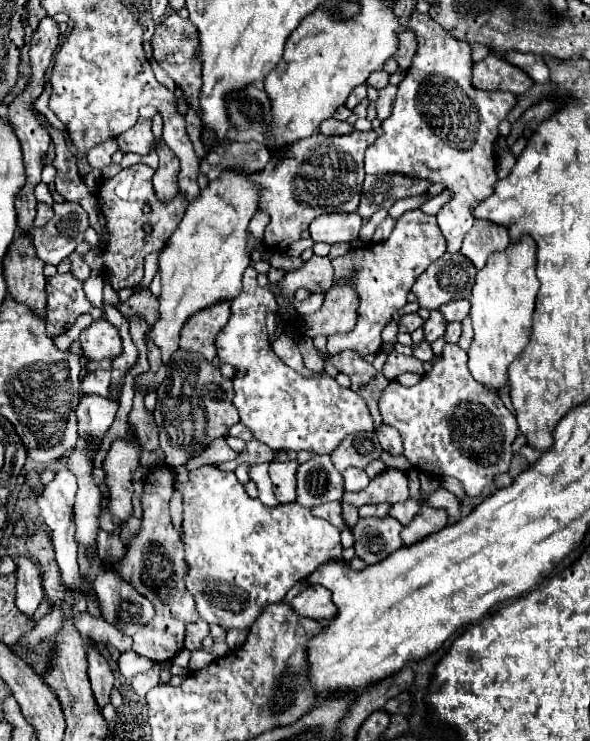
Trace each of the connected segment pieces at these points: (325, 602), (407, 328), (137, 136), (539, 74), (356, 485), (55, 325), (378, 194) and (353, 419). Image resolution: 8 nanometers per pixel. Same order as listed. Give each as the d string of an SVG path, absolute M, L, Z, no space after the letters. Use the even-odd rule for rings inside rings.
M309 585L291 601L291 605L299 615L307 615L319 621L333 619L337 615L337 607L331 599L331 591L325 589L323 585Z
M407 313L399 321L399 333L413 333L421 325L423 325L423 319L417 313Z
M139 119L129 131L125 131L123 135L117 137L119 149L123 153L139 153L139 155L147 155L151 151L151 143L153 143L153 133L151 133L151 121L149 119Z
M507 53L505 59L509 63L515 63L517 67L523 67L523 71L535 83L547 83L549 77L551 77L551 69L545 65L541 55L533 55L533 53Z
M355 467L343 471L343 479L345 479L345 489L347 491L361 491L369 483L367 473L363 469L355 469Z
M67 273L67 275L55 275L47 279L47 335L49 337L57 337L61 333L65 333L67 329L71 329L71 325L77 321L77 317L89 313L91 303L85 297L83 291L83 283L79 279L75 279L75 275Z
M387 173L387 175L367 175L361 191L361 203L357 213L363 219L369 219L379 209L389 209L395 201L423 195L431 183L425 179L415 179L399 173Z
M247 267L245 275L243 275L243 291L237 299L233 299L231 319L219 331L215 345L217 345L219 361L235 367L233 405L237 407L237 411L241 415L241 423L245 423L251 429L255 439L269 445L273 451L307 449L307 451L315 451L315 453L331 453L341 443L343 437L347 437L351 433L359 433L359 431L373 431L375 427L373 427L373 419L369 415L369 409L363 403L363 399L359 395L355 395L355 391L341 389L337 385L337 381L327 371L319 371L319 373L313 373L311 377L297 379L297 371L287 367L283 363L283 359L279 359L275 355L273 341L269 339L267 325L265 325L265 319L269 313L279 313L277 301L267 287L261 287L257 283L255 269Z

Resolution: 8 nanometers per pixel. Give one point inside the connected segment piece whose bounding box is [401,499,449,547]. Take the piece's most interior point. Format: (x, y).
(429, 521)

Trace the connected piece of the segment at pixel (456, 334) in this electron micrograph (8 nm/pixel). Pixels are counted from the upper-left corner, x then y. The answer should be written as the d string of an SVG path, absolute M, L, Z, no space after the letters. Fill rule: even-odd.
M450 322L447 324L447 331L445 331L445 341L447 343L457 343L459 341L459 338L461 336L461 323L459 322Z

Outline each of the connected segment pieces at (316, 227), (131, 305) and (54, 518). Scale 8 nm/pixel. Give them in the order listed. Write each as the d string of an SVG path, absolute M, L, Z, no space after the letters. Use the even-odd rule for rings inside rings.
M331 213L321 215L309 225L309 233L313 241L337 243L337 241L355 241L359 237L361 217L357 213Z
M135 289L135 295L127 303L121 303L119 311L125 317L139 315L139 317L143 317L151 325L157 319L157 307L159 307L157 305L157 297L153 297L149 289Z
M59 469L55 473L55 479L45 485L45 489L41 491L41 495L35 501L41 509L41 521L51 531L51 539L55 545L55 559L57 559L57 565L61 569L61 581L73 593L73 597L77 597L79 593L77 593L75 585L79 579L79 565L77 565L77 545L73 541L75 523L71 519L71 511L73 511L73 503L75 503L75 477L67 469Z

